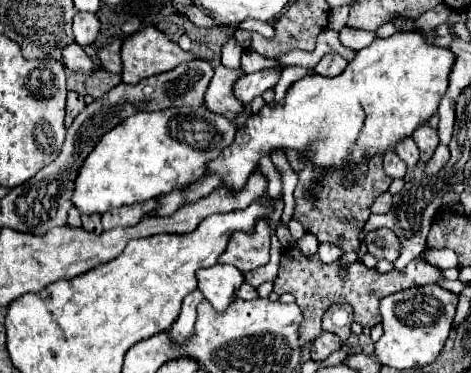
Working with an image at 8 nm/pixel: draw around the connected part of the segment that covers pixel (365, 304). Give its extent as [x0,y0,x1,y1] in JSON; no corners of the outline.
[273,246,441,346]

